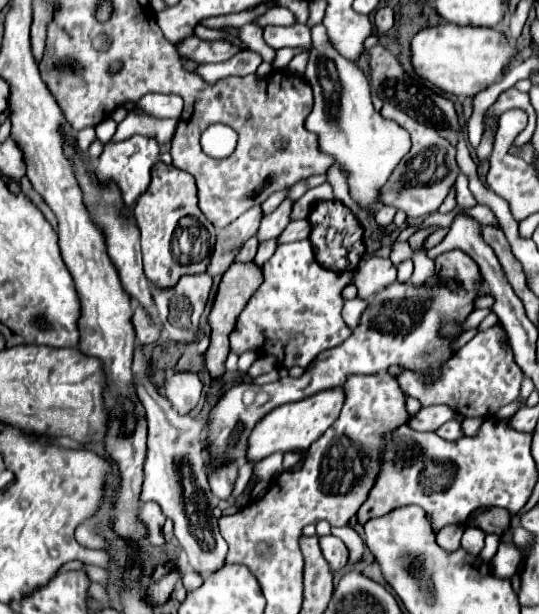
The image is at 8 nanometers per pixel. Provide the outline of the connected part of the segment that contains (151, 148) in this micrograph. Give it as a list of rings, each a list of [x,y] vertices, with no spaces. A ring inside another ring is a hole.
[[[134,135],[122,143],[106,143],[104,151],[100,155],[100,163],[96,167],[96,175],[100,181],[114,181],[114,185],[120,189],[122,195],[122,215],[130,217],[132,207],[136,205],[138,197],[148,189],[150,185],[150,169],[158,163],[160,155],[160,145],[154,137],[146,135]]]

